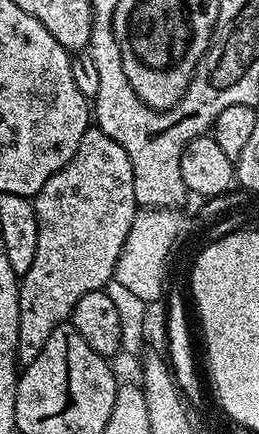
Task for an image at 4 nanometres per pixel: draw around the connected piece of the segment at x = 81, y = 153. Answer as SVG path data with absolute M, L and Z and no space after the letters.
M90 126L82 136L74 157L47 180L34 203L38 218L38 250L34 250L34 263L30 265L30 270L26 270L19 281L16 358L21 365L38 358L42 346L46 346L46 338L50 338L53 330L71 317L82 294L101 291L104 283L115 277L116 263L126 246L130 226L138 211L134 198L133 163L114 138L101 132L100 128Z

